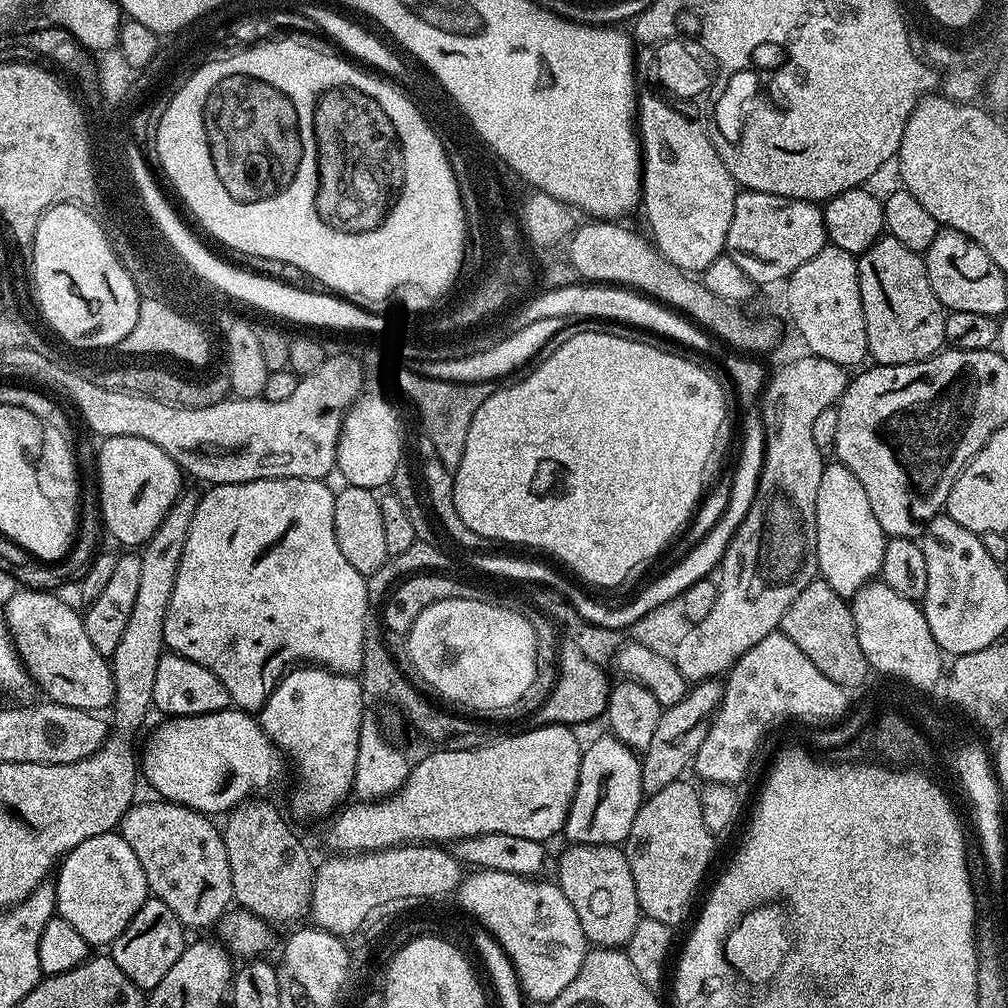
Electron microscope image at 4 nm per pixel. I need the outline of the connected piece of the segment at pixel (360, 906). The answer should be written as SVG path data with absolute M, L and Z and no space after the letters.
M432 842L401 844L399 848L380 848L376 852L332 854L321 868L319 865L315 869L312 878L311 923L324 932L348 938L351 932L360 932L366 914L374 906L398 898L444 898L447 892L459 889L461 879L460 861L447 847Z

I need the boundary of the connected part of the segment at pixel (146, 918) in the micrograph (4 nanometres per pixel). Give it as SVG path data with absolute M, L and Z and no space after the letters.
M149 898L138 910L138 914L130 918L126 930L122 930L120 937L112 941L110 955L114 962L118 962L118 970L122 970L122 974L126 974L126 978L130 978L134 986L150 990L158 986L158 982L166 978L170 966L178 962L182 950L186 947L184 935L186 929L174 914L174 910L170 910L166 902Z

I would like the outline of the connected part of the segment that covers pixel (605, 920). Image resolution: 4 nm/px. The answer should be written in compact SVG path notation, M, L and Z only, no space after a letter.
M572 844L560 856L556 864L555 883L559 884L562 894L570 898L570 906L574 906L574 914L578 914L578 922L582 922L584 936L589 945L597 948L623 949L630 942L630 934L634 934L634 926L642 919L638 894L634 890L634 874L630 874L630 862L623 847L614 844Z

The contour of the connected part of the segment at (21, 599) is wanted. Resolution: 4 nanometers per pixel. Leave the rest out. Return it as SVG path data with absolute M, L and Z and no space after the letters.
M16 590L8 600L2 612L2 619L8 623L8 633L12 635L12 643L16 646L16 655L24 671L28 673L31 683L37 684L45 692L47 699L54 704L74 706L78 710L103 713L103 708L113 707L116 695L114 694L114 678L109 657L98 654L94 650L94 642L90 642L90 634L86 634L86 626L81 613L75 612L70 605L58 597L52 596L51 591L37 592L35 590Z

